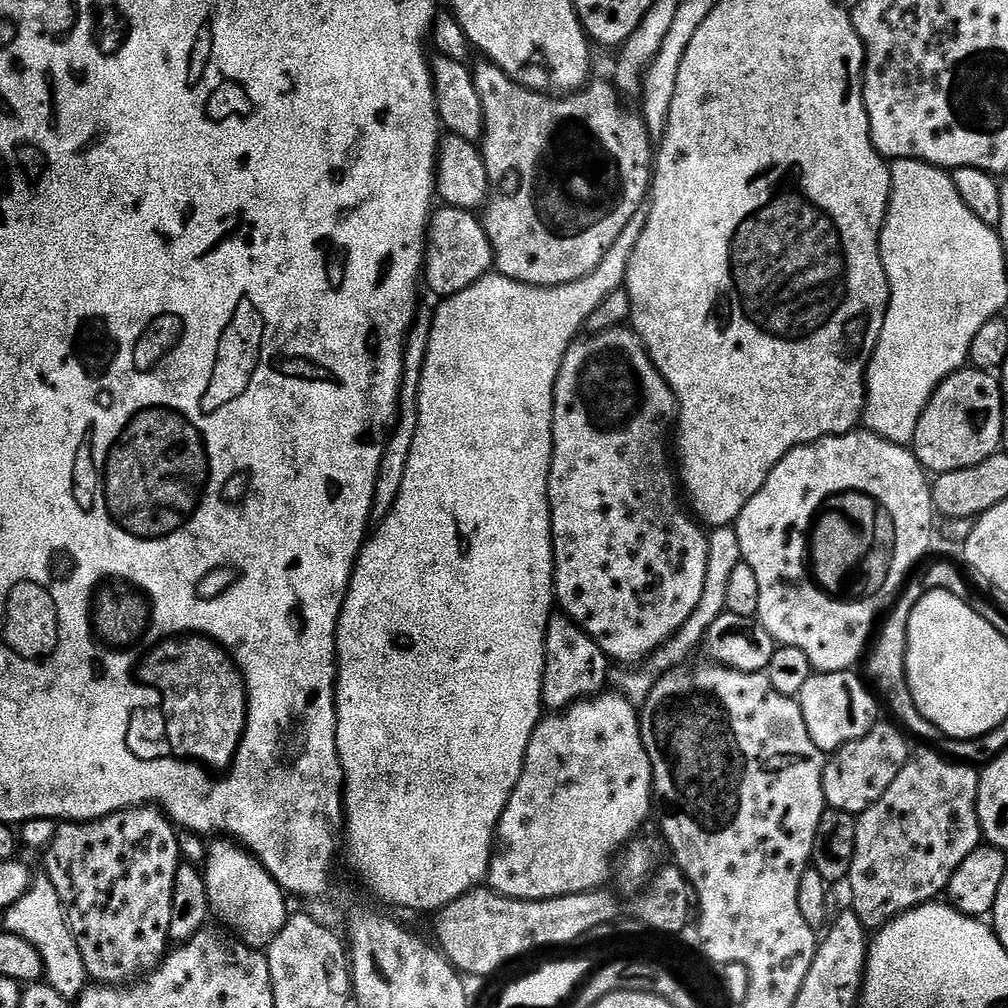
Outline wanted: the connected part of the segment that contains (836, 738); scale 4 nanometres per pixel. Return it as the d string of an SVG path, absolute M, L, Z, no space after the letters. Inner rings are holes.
M855 671L816 672L802 686L798 697L800 713L813 744L821 753L835 753L846 744L861 740L874 727L872 700L868 688L856 677Z

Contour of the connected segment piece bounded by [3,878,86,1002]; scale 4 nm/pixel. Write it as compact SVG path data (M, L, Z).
M37 879L26 894L22 894L6 909L3 916L3 927L14 935L22 937L26 942L30 942L30 946L37 951L44 963L46 983L63 1000L75 1001L86 987L84 963L76 950L75 942L72 941L72 935L64 917L64 907L49 880Z

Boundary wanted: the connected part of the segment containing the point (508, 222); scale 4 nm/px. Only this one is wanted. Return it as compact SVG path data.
M480 63L484 64L478 65L476 70L474 68L474 85L480 99L480 113L484 116L482 159L488 175L487 195L482 205L482 213L484 212L482 223L492 247L495 271L501 276L515 280L517 284L532 284L535 288L553 288L559 284L569 284L578 278L586 278L586 274L593 272L598 262L602 262L602 258L608 253L612 243L620 237L622 230L629 227L636 207L640 203L641 207L649 195L653 174L650 161L654 156L653 149L648 149L649 137L643 131L640 133L638 129L631 128L624 121L624 112L620 109L621 97L611 83L608 83L609 85L589 83L567 98L541 98L539 95L521 90L511 80L501 75L491 63Z

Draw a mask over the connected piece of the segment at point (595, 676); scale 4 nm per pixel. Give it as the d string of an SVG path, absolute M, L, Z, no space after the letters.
M553 615L549 619L548 627L544 629L543 707L548 710L563 710L577 700L597 695L605 687L604 675L607 674L608 667L610 661L595 640L588 637L567 616Z

